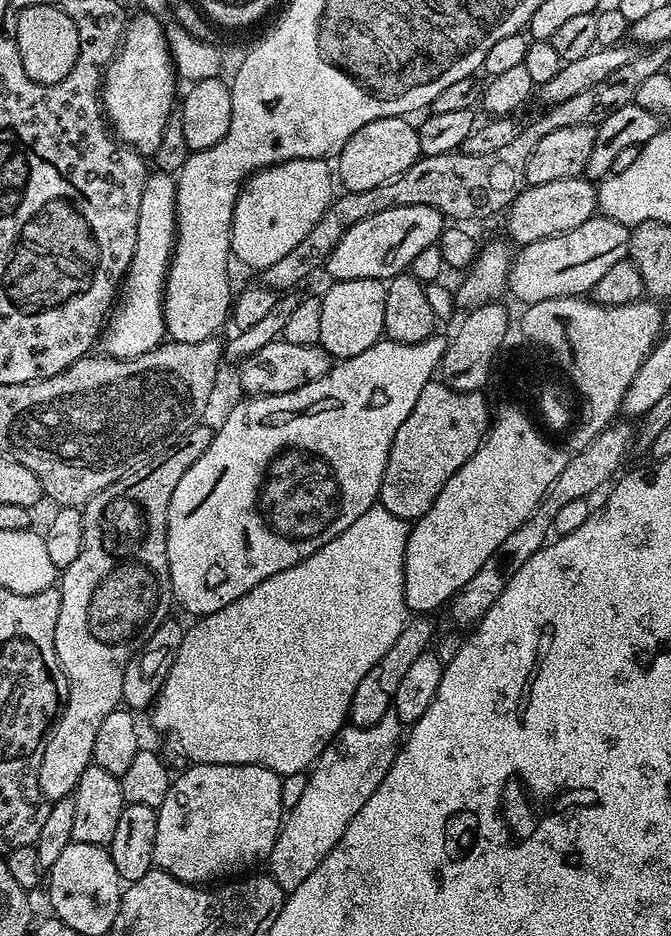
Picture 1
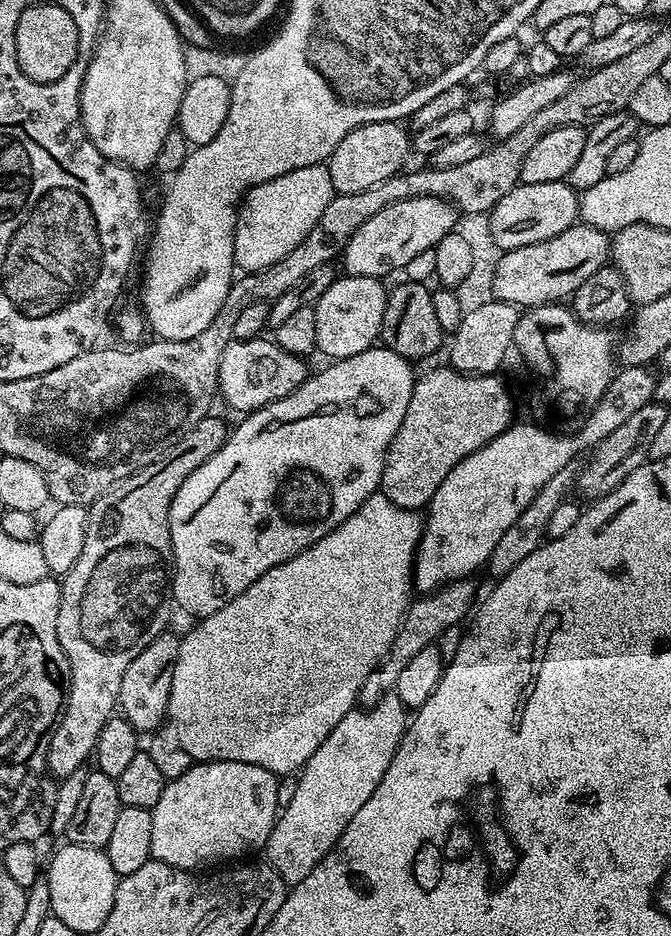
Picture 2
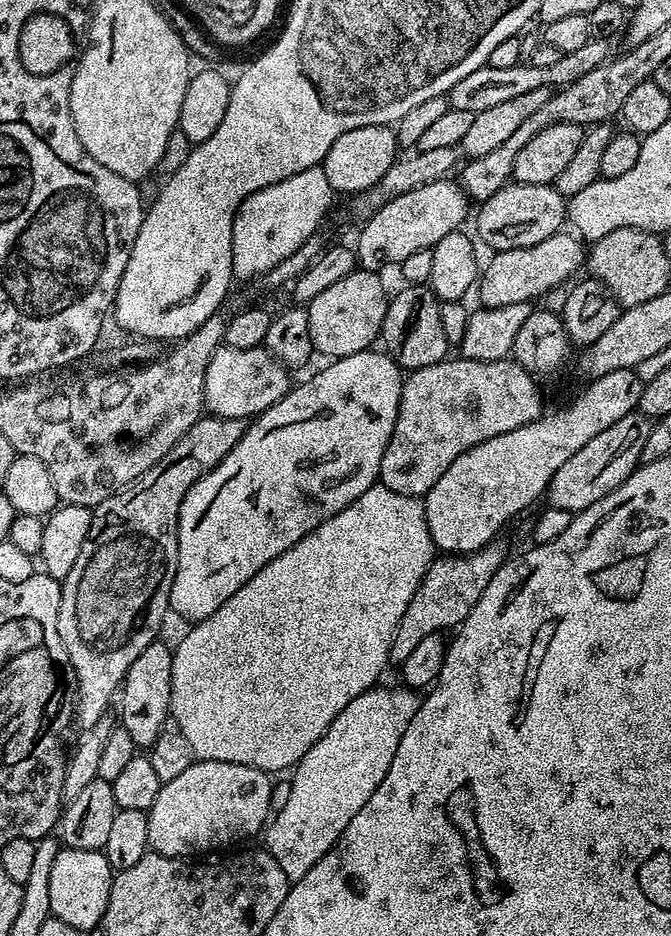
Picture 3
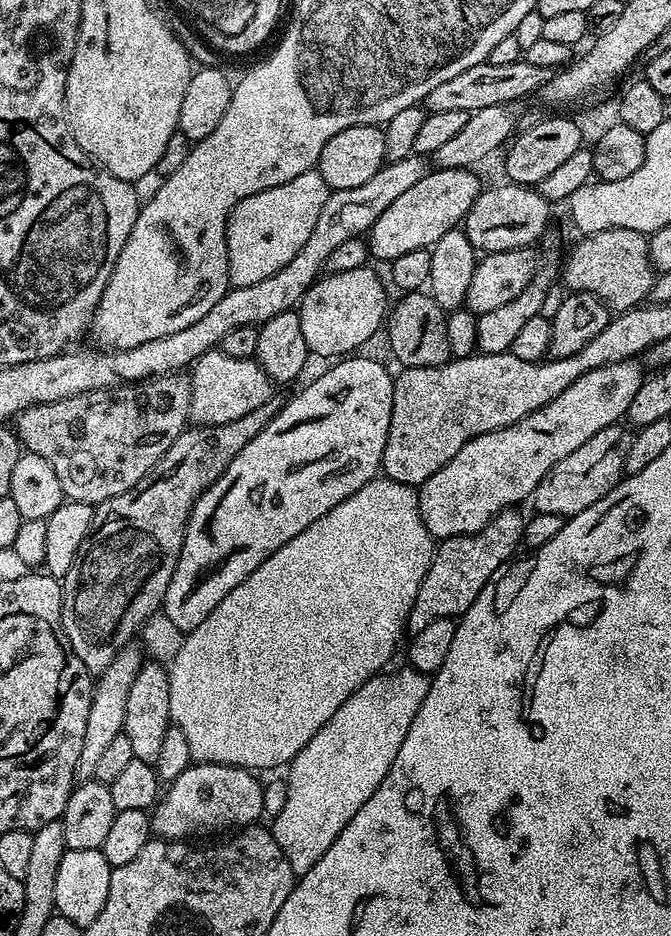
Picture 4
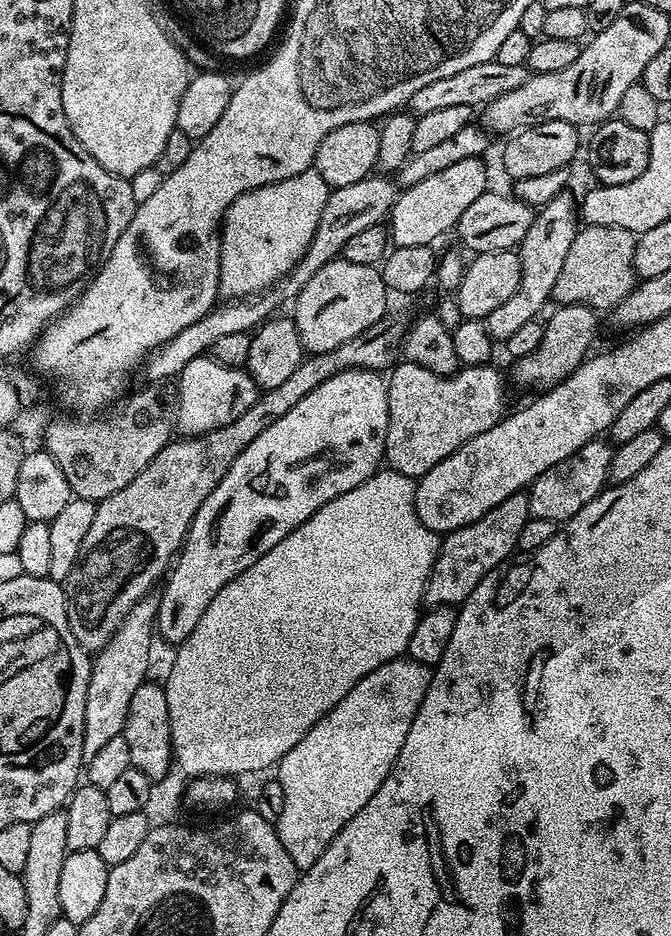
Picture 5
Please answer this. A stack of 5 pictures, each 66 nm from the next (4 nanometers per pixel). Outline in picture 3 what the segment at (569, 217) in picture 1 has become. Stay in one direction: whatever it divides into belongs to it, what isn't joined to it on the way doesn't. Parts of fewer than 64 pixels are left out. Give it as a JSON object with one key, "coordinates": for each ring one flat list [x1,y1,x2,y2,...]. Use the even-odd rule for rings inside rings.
{"coordinates":[[509,182,502,190,483,200,479,208,475,235,496,252,534,246,561,231,566,224,565,197,561,196,559,190,551,184]]}

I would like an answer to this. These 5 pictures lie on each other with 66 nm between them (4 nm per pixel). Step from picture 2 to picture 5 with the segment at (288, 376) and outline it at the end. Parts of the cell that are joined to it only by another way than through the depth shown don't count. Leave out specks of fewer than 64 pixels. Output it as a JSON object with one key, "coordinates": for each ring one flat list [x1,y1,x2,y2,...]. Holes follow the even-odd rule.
{"coordinates":[[208,354,194,358,194,362,187,364,186,370,180,372,175,384,177,399,174,428,184,438,201,436,210,430,226,426,226,422,234,422,234,418,246,414,246,410,254,406,258,395,256,384,244,368,222,366]]}

